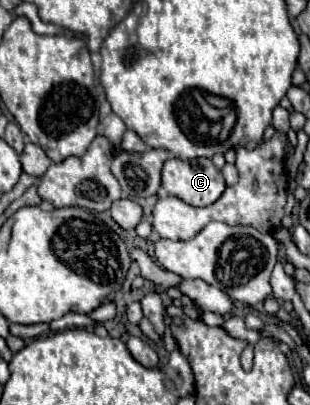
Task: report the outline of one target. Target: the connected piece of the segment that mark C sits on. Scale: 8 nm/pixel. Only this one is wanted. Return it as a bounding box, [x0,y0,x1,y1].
[163,159,225,207]

